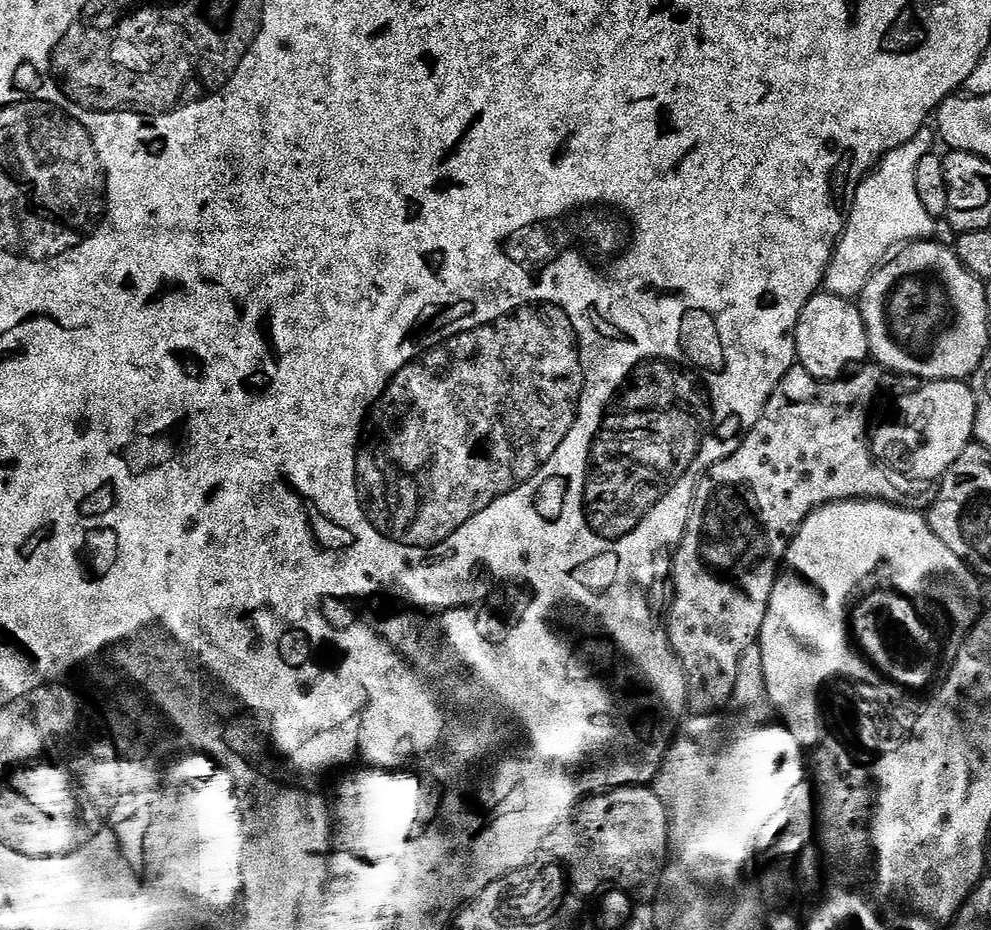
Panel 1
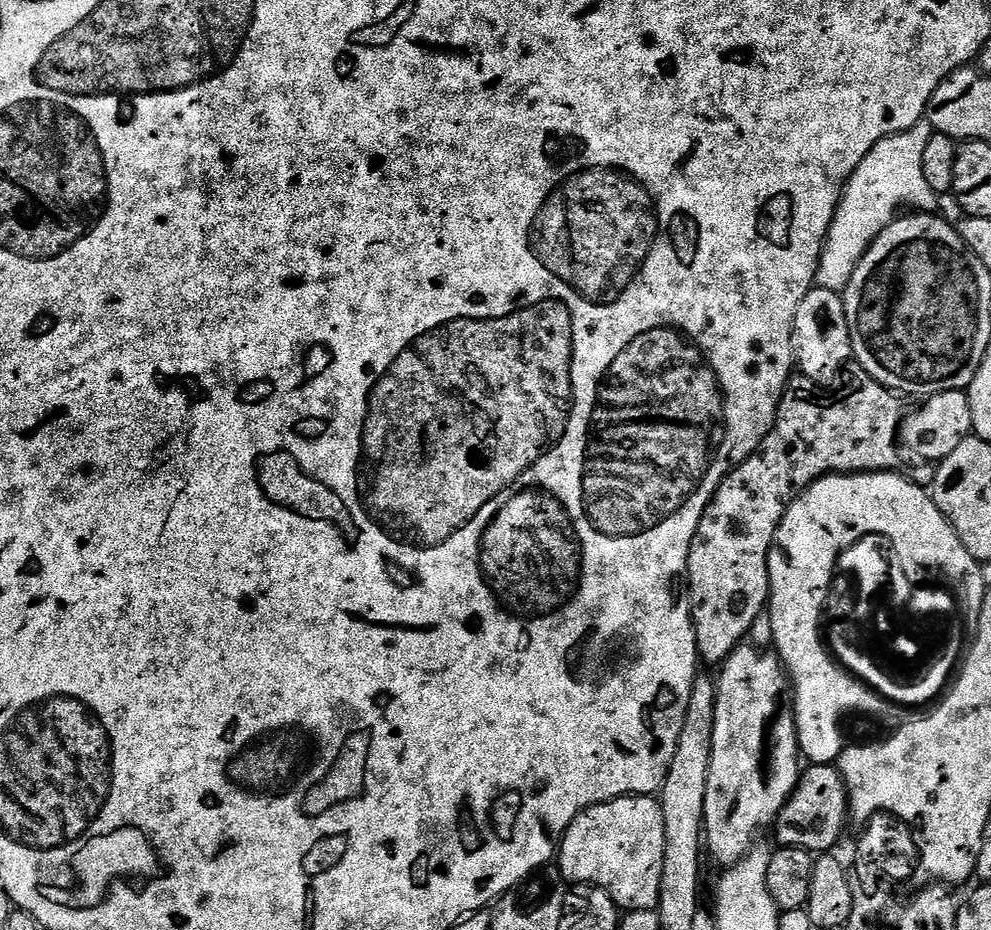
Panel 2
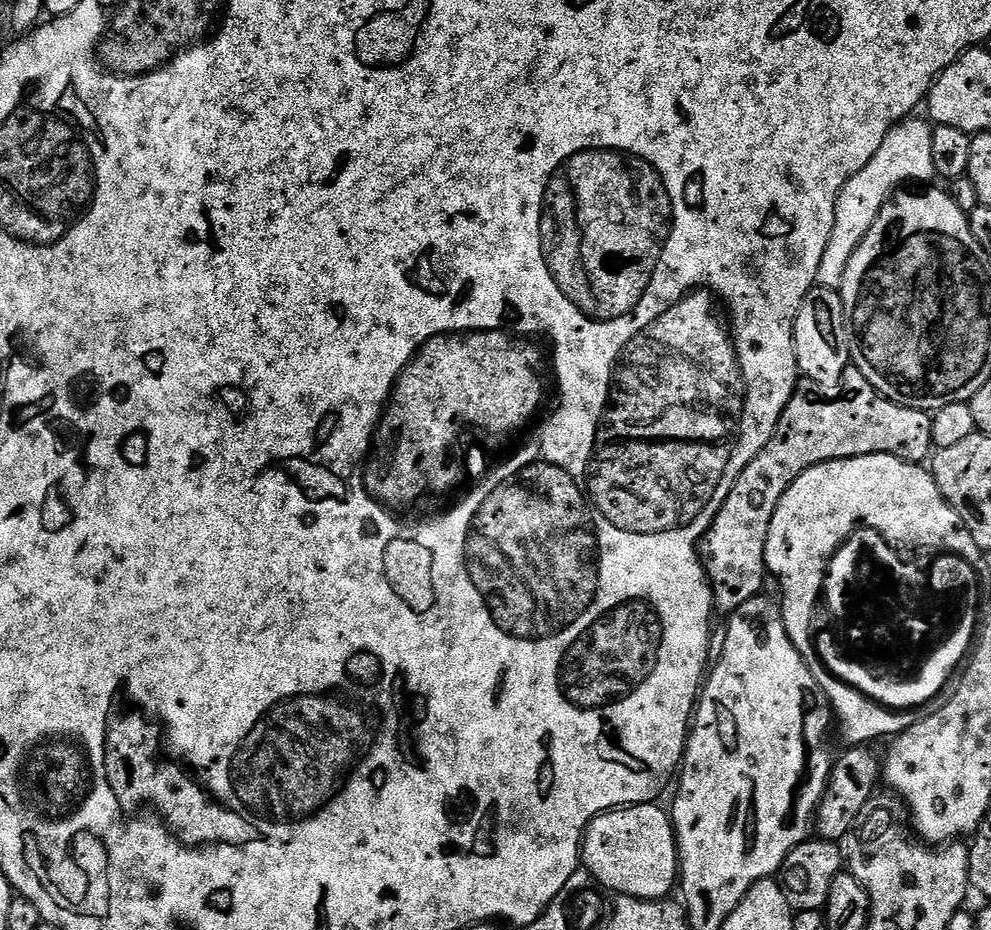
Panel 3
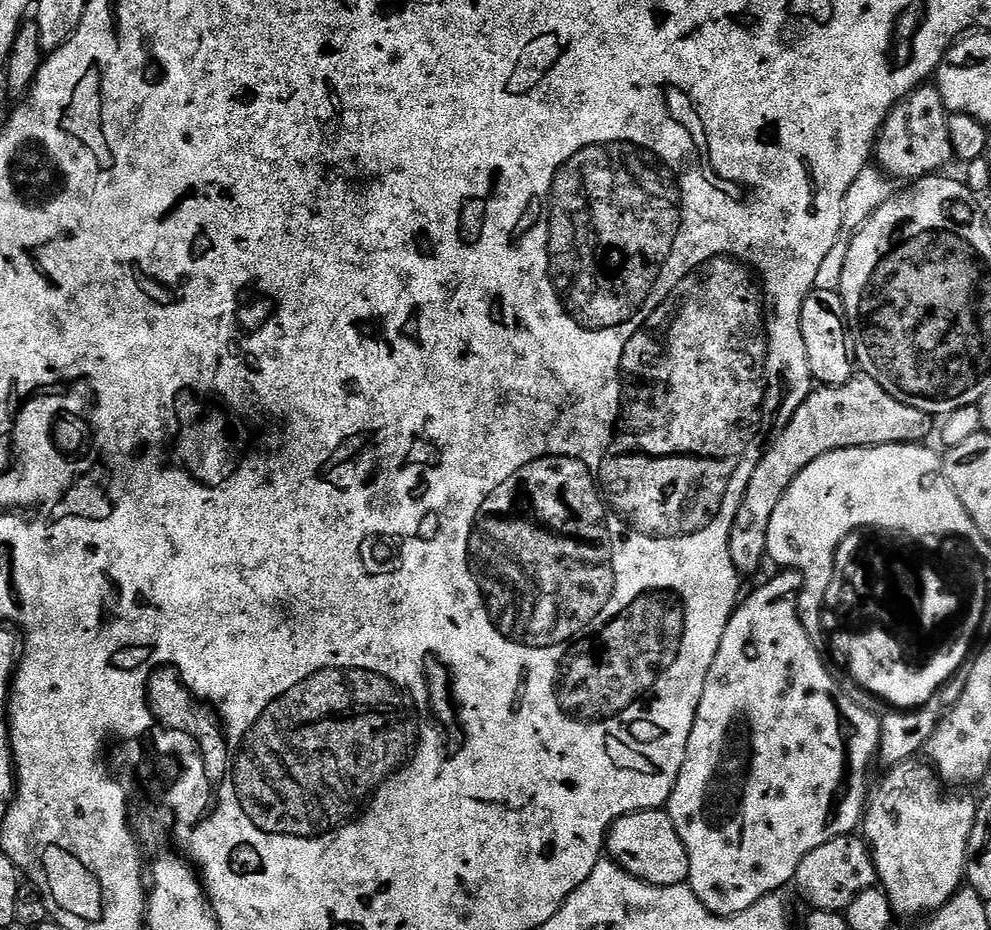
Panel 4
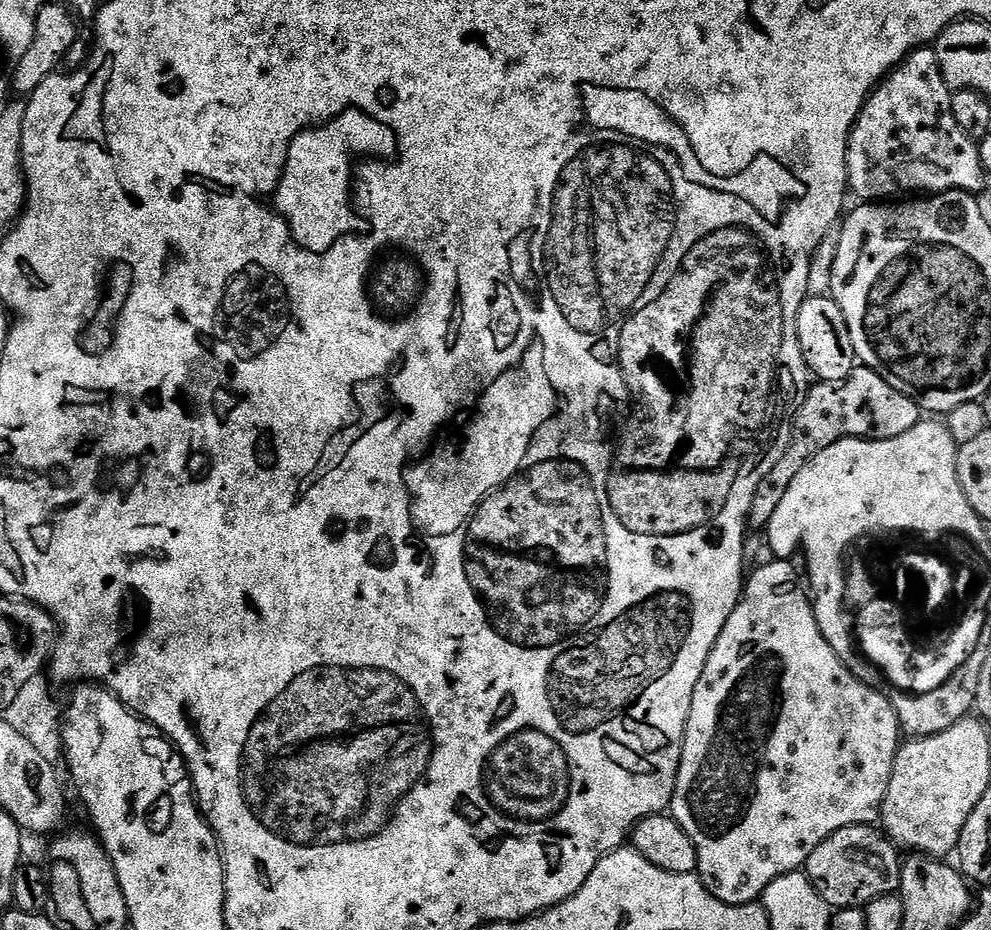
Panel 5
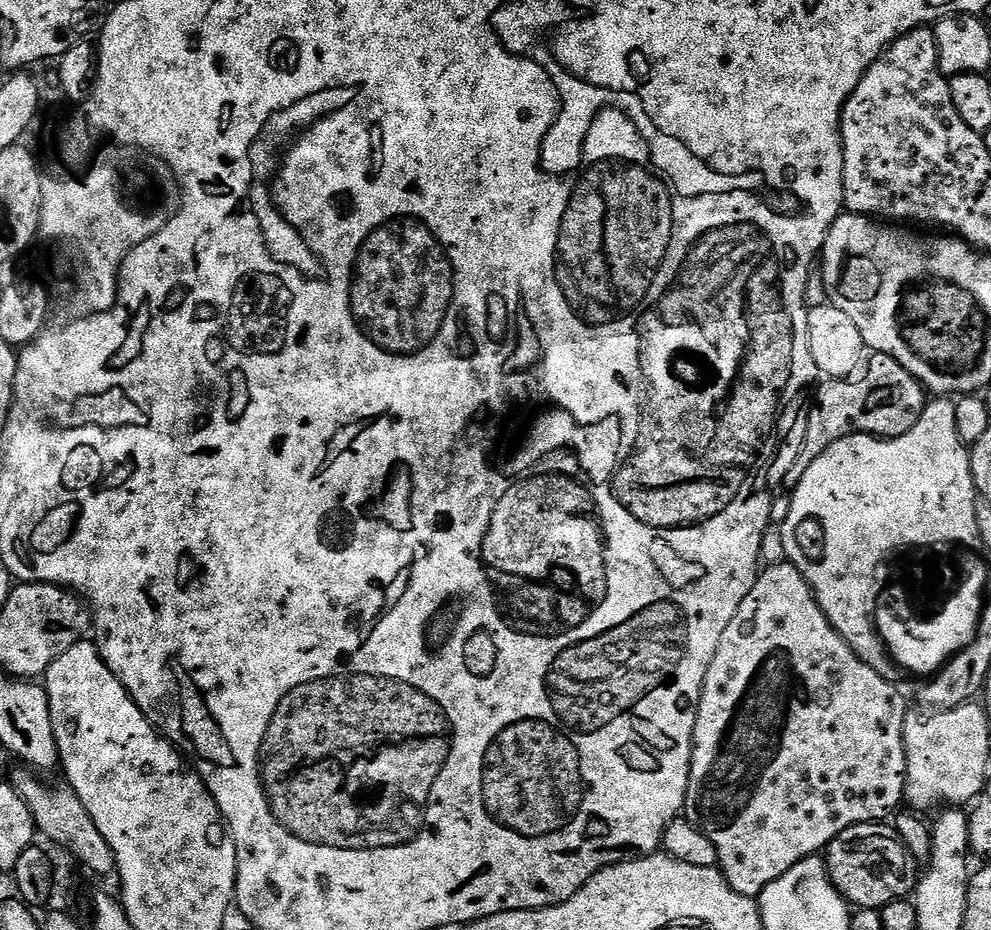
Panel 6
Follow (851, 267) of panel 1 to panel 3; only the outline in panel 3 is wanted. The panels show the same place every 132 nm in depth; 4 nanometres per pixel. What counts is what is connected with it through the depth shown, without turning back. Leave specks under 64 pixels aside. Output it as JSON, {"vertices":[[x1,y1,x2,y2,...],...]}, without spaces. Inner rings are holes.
{"vertices":[[909,118,892,127,882,146,878,146,874,158,870,158,870,162,866,162,866,166,862,166,862,170,858,170,858,174,854,174,854,178,850,178,846,186,842,186,834,210,834,230,830,230,830,242,826,242,826,254,822,254,822,262,818,266,816,282,819,287,839,289,842,278,846,278,846,266,850,266,850,258,854,258,854,250,858,250,862,238,866,238,870,226,874,226,885,202,891,200,898,190,903,189,907,180,928,180,936,176,934,158,930,154,933,125,927,119,916,119]]}

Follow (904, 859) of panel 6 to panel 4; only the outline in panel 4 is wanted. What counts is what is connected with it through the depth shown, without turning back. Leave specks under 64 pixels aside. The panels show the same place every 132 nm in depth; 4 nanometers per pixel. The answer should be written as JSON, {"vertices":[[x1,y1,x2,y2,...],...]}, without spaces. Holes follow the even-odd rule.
{"vertices":[[849,834,822,842,818,850,810,850,810,854,798,862,794,889,808,903,809,909,843,912,862,890,877,887,877,884,871,848,859,835]]}

